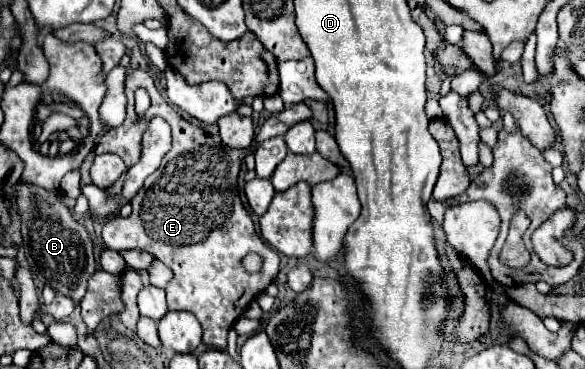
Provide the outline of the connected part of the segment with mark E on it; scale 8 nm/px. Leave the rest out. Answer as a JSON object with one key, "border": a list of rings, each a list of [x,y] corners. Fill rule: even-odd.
{"border":[[[143,69],[137,71],[129,71],[127,73],[127,81],[125,81],[125,95],[127,95],[127,117],[125,121],[115,127],[109,129],[99,143],[95,145],[95,155],[103,155],[103,153],[115,153],[123,159],[129,168],[136,164],[141,154],[142,136],[146,130],[150,120],[154,117],[161,117],[171,125],[171,151],[163,157],[163,165],[159,167],[159,171],[155,171],[151,175],[151,179],[145,181],[145,185],[141,187],[141,191],[133,197],[133,213],[131,217],[123,219],[123,217],[111,217],[105,225],[103,225],[103,243],[113,249],[113,251],[125,251],[125,249],[141,249],[141,251],[149,251],[155,259],[159,259],[161,263],[165,263],[175,277],[171,279],[171,283],[167,285],[167,305],[171,311],[191,311],[201,327],[203,327],[203,343],[225,351],[227,349],[227,333],[231,329],[231,325],[243,315],[243,311],[249,307],[249,303],[255,299],[257,293],[265,291],[267,285],[277,277],[279,273],[279,255],[277,251],[273,251],[271,247],[267,247],[261,237],[255,233],[253,221],[247,215],[247,211],[241,205],[239,193],[237,193],[237,175],[239,175],[239,167],[241,161],[247,153],[251,153],[251,149],[257,145],[257,141],[249,147],[249,149],[229,149],[221,143],[221,139],[207,135],[201,127],[191,125],[189,121],[185,121],[171,105],[165,103],[163,95],[157,91],[153,79],[149,77],[149,73],[145,73]],[[135,89],[147,89],[149,97],[151,97],[151,107],[146,112],[145,118],[138,120],[134,111],[134,93]],[[247,253],[259,253],[263,257],[263,267],[259,273],[251,275],[243,269],[241,259]]]}

